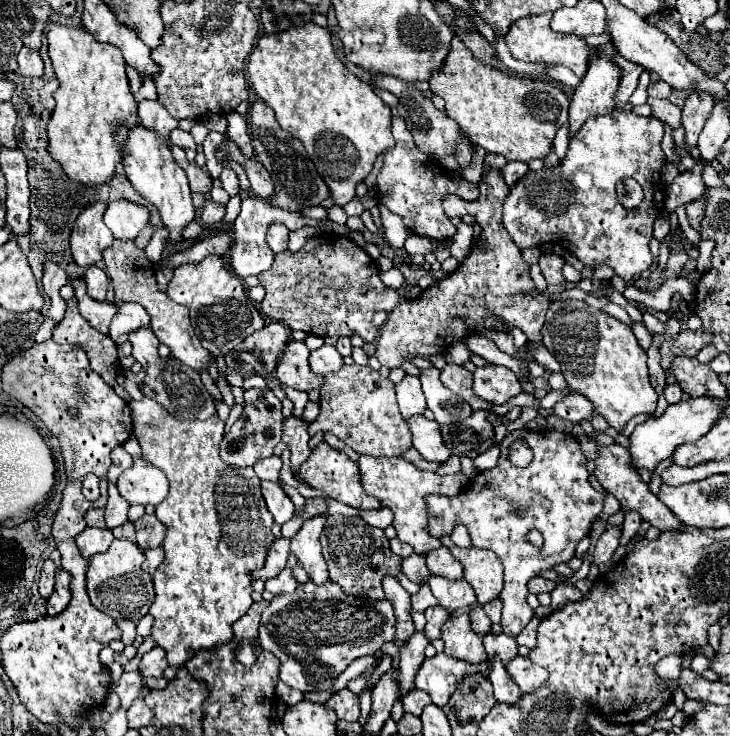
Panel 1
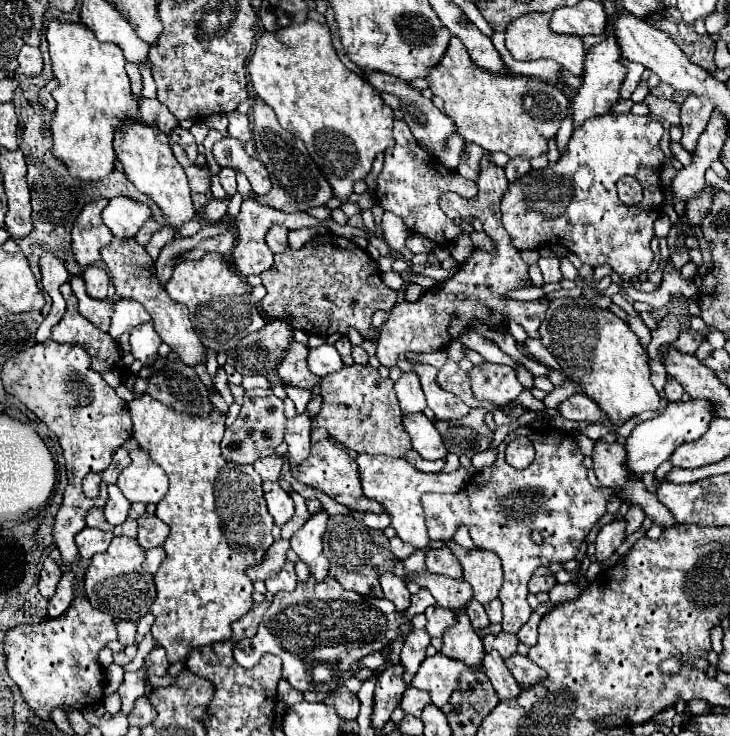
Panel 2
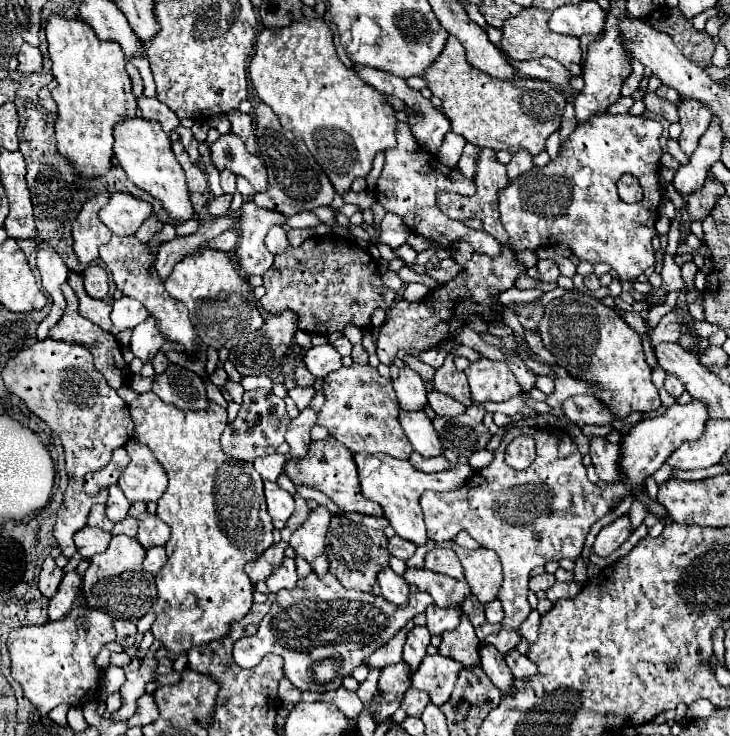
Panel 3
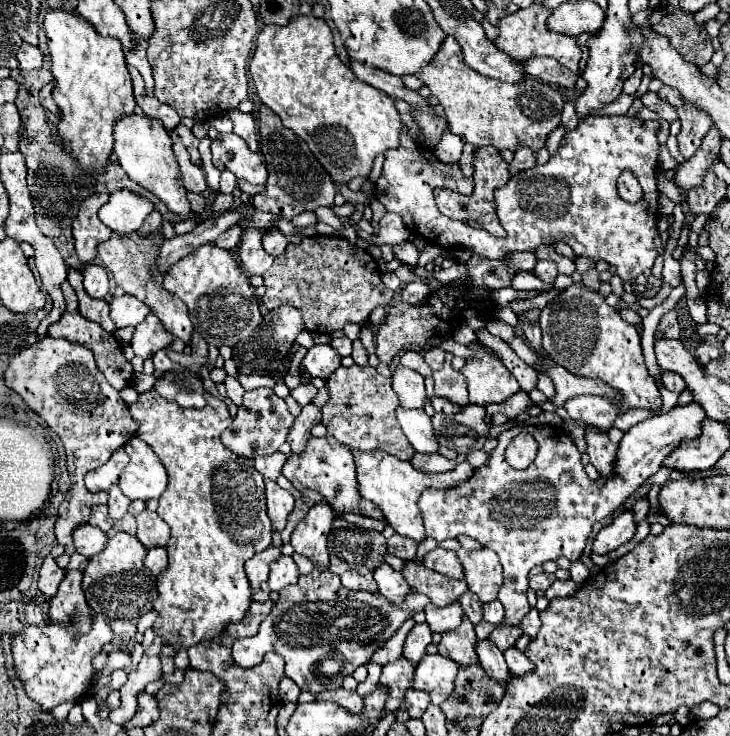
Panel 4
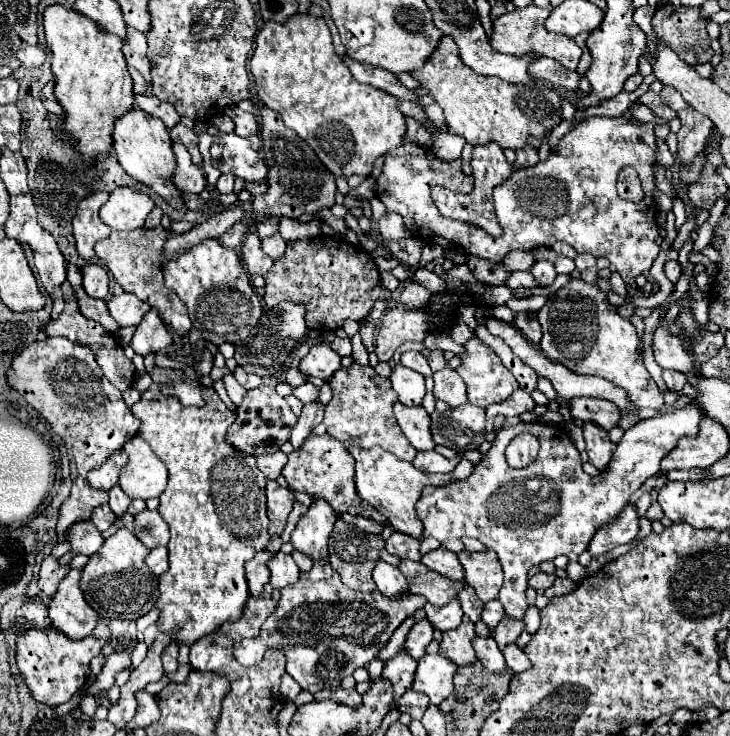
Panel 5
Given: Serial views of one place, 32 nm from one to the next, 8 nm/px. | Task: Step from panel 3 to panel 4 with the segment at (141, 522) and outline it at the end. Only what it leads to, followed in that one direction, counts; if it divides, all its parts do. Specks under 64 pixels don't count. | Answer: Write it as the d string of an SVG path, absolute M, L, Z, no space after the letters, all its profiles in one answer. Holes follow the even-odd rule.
M144 510L136 520L138 520L136 538L138 538L146 548L166 546L166 542L170 540L170 528L168 528L168 524L166 524L156 512Z

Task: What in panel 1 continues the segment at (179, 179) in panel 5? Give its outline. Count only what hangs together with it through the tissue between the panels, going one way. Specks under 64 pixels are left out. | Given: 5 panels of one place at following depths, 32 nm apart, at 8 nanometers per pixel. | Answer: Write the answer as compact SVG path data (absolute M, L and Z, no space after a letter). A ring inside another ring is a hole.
M168 144L168 148L170 148L170 152L172 152L176 164L186 172L190 190L192 190L192 192L202 192L202 194L210 192L210 188L212 188L212 178L210 178L210 174L208 174L206 170L202 170L200 166L196 166L194 162L188 162L186 156L184 156L184 150L180 150L178 146Z

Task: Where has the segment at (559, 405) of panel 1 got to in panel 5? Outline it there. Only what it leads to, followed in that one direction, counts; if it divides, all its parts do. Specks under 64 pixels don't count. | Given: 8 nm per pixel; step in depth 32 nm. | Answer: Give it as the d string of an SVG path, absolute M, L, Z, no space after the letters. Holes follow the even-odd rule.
M572 398L568 408L572 418L582 420L584 424L592 422L604 430L612 430L622 416L616 404L602 398Z

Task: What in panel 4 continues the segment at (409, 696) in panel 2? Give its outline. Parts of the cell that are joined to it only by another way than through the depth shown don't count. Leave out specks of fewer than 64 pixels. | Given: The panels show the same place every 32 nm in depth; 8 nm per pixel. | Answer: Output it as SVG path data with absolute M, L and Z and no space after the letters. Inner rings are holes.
M408 688L406 694L404 694L404 700L402 700L402 710L406 710L410 714L410 718L420 718L426 710L426 706L430 704L430 698L426 692L420 692L420 690L414 690L414 688Z

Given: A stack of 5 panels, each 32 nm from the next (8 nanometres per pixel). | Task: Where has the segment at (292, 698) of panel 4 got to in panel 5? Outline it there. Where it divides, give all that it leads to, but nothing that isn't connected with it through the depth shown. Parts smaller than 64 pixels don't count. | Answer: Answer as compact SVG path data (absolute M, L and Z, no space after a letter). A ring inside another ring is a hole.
M284 674L282 676L282 684L280 684L280 694L282 694L282 698L286 700L286 702L294 702L296 700L296 696L300 694L300 686L298 686L298 682L294 680L294 678L290 678L288 674Z

